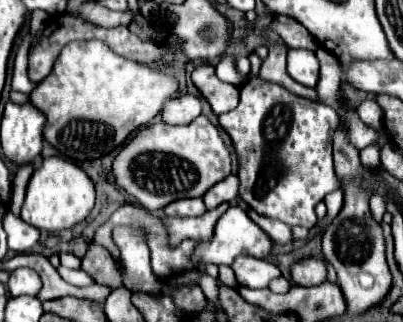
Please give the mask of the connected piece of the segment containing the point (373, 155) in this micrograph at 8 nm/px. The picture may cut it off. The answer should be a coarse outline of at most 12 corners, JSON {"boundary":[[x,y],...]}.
{"boundary":[[379,146],[363,148],[361,156],[363,172],[369,166],[381,166]]}

